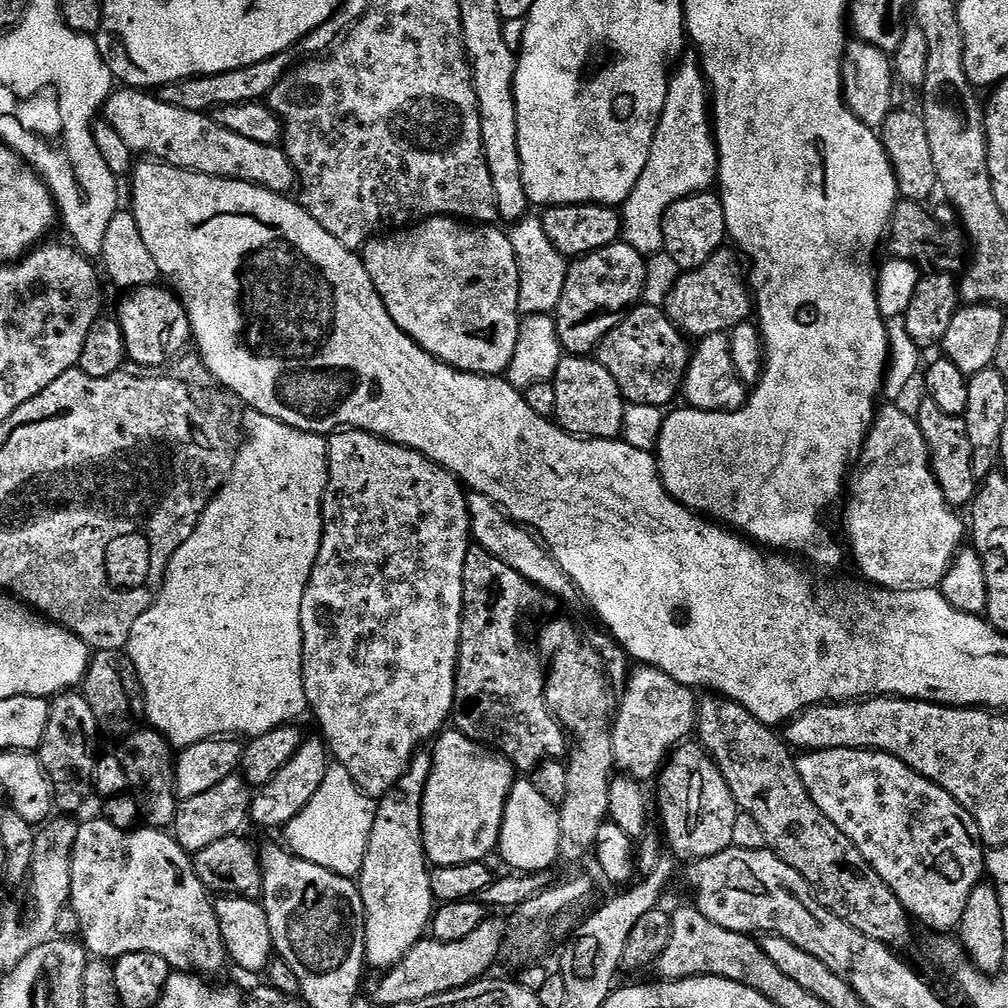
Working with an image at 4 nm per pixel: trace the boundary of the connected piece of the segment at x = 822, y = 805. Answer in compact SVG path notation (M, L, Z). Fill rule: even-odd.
M831 748L830 750L803 753L797 759L796 765L810 798L814 798L814 806L818 806L818 810L822 810L822 814L826 814L826 818L830 818L830 822L834 822L834 826L838 826L838 830L842 830L842 834L846 834L846 838L850 838L850 842L854 842L854 846L858 846L858 850L864 855L866 862L870 862L870 866L882 878L882 882L886 882L886 886L890 886L890 890L894 890L894 894L902 902L902 906L913 921L920 923L921 920L926 927L933 928L936 934L951 933L948 932L951 928L952 931L959 929L971 891L979 886L986 872L984 839L980 836L978 822L974 822L971 814L954 797L946 794L946 790L942 790L942 786L930 782L922 774L910 770L910 766L906 766L906 762L885 752L869 752L866 748Z

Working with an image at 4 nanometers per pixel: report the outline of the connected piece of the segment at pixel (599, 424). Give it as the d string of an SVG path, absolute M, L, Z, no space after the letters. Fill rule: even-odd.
M571 354L565 355L558 362L554 383L558 394L558 406L554 420L565 432L571 436L583 436L590 440L615 440L623 433L626 401L618 382L614 382L614 374L610 374L610 370L606 370L606 366L602 366L599 359Z

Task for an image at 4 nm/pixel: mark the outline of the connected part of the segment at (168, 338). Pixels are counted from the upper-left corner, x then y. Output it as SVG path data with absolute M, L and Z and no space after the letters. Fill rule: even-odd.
M160 287L131 289L125 295L128 297L121 302L120 313L118 313L122 334L126 338L128 360L131 363L141 364L144 367L141 369L144 370L160 370L163 369L160 368L163 364L171 365L192 340L192 327L188 321L188 311L184 309L184 303L175 292L167 287L164 287L165 289Z

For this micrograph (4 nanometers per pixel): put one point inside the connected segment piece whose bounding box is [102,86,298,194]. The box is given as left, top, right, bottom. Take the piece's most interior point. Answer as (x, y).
(195, 141)

